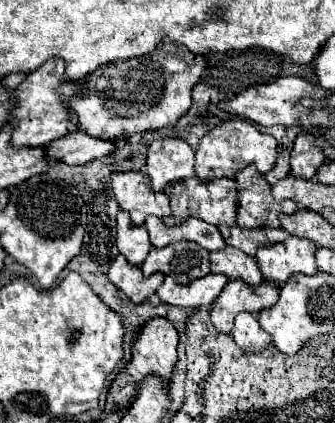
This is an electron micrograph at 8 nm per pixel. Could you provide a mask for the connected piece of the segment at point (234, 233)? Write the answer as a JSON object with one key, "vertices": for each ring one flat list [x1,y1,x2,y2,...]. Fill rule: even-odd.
{"vertices":[[220,226,220,232,226,240,226,244,250,254,250,256,256,256,256,250,264,244,276,244,276,242,282,242,286,240,290,234,284,230,284,228,254,228,254,230,242,230,238,226]]}

